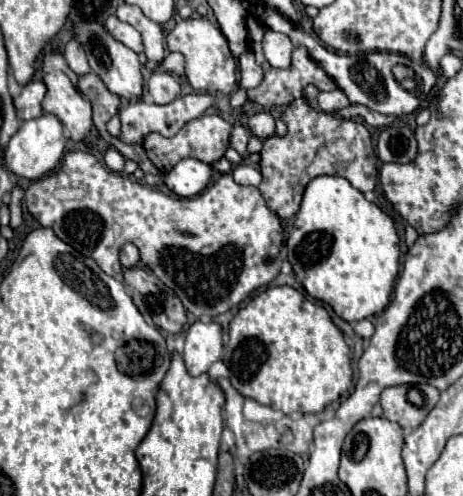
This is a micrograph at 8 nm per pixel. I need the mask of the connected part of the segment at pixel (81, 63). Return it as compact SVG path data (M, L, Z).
M71 39L71 41L67 43L63 55L65 55L69 67L73 69L73 73L77 73L79 77L81 77L81 75L87 75L87 73L91 71L89 63L87 63L87 57L83 55L83 49L79 47L79 41L77 41L77 39Z

